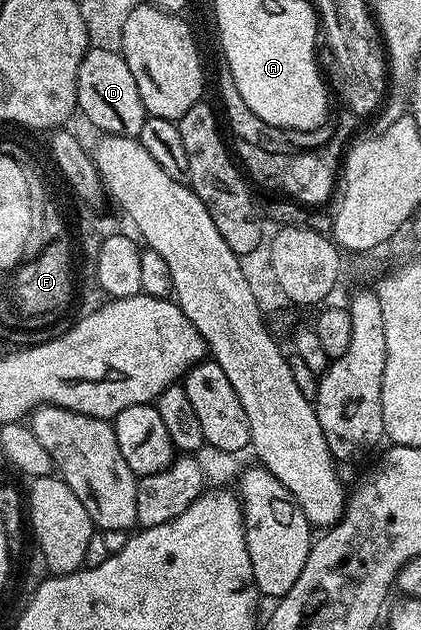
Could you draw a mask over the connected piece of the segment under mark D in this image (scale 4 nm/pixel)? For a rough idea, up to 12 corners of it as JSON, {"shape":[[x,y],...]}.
{"shape":[[87,49],[78,110],[103,135],[148,117],[116,51]]}

